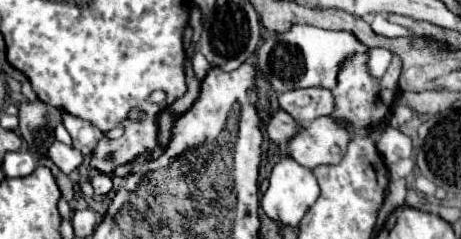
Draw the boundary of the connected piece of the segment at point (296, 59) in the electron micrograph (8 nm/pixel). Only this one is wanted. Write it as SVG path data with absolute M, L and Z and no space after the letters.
M295 24L287 32L271 34L263 40L257 52L257 70L265 76L275 92L289 92L299 88L333 88L337 82L337 64L353 52L365 52L367 46L345 30L323 30L309 24Z

